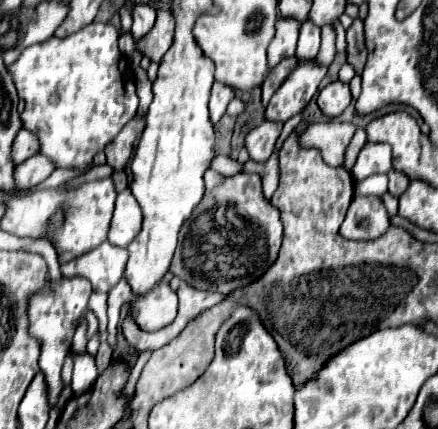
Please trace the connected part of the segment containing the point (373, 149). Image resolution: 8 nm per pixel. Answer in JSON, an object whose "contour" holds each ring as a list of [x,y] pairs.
{"contour":[[[366,142],[364,150],[352,168],[352,176],[356,180],[364,180],[370,174],[386,174],[392,168],[392,152],[388,144],[372,144]]]}

